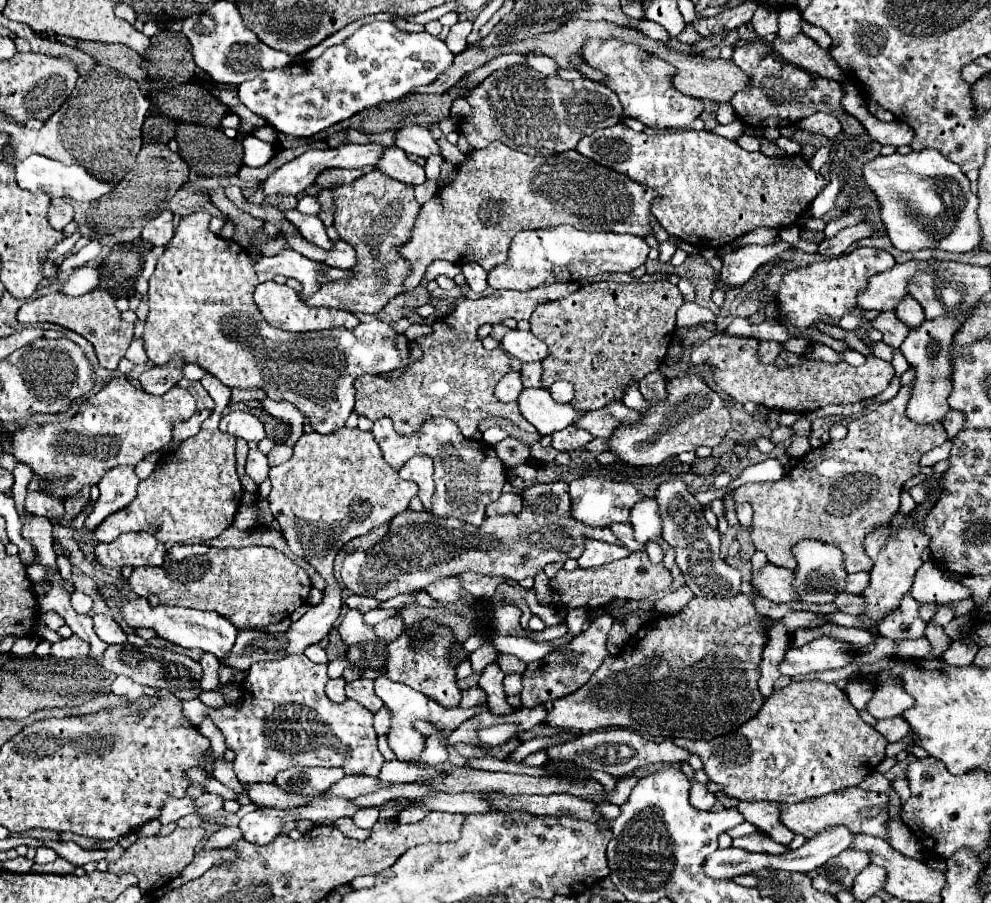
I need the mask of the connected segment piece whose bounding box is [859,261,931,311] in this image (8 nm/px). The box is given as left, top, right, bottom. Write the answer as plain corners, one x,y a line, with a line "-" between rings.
905,261
895,263
895,267
877,273
869,279
867,289
859,295
861,309
875,309
875,311
889,311
897,309
899,301
909,295
909,281
919,271
931,271
927,261

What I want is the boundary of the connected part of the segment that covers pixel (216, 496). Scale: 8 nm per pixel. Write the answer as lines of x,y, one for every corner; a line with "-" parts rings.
215,407
195,437
185,439
177,451
165,453
155,465
155,471
139,483
139,493
131,507
109,515
91,531
89,539
111,543
129,531
151,533
165,545
219,537
233,523
235,511
241,505
241,483
235,471
235,437
219,431
221,411

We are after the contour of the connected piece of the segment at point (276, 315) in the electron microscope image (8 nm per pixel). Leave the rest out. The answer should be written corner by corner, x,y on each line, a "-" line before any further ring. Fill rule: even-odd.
275,281
261,283
253,291
253,299
255,299
255,303
257,303
263,319
267,319
267,323
271,323
277,329
291,331
291,333
307,333
307,331
321,331
321,329
333,329
333,327
353,329
353,327
359,325
359,319
355,315
351,315
349,311
329,309
329,307
309,307
309,305
305,305
299,299
297,291
293,291
287,285
279,285

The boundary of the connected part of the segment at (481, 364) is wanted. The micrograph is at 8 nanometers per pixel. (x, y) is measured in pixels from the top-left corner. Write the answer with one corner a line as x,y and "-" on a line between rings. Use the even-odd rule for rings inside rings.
557,283
537,287
533,291
495,291
483,299
461,299
455,303
451,315
445,315
433,323
433,333
419,337
409,343
419,345
423,357
409,363
403,375
395,381
381,379
379,375
361,375
355,379
355,413
371,421
389,417
399,435
411,435
419,427
437,417
447,417
457,423
467,439
479,439
479,421
487,417
503,417
513,421
519,429
529,431
529,421
519,413
517,403
499,403
495,399
495,385
507,371
511,363
501,351
485,351
479,343
477,329
487,321
503,321
514,318
516,321
529,320
537,305
565,299
575,293
579,283

